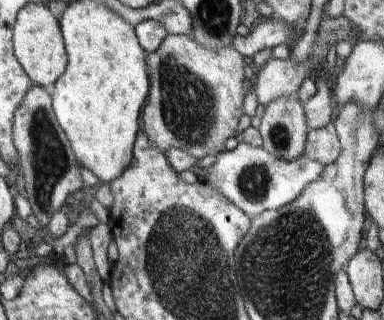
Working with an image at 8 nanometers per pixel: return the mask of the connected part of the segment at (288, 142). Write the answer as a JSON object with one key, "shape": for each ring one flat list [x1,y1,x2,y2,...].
{"shape":[[297,94,278,97,265,107,266,112,262,116,262,124,258,128,263,139,262,147,273,156,286,161,300,157,305,152,307,133,310,129,305,118,305,106,302,105]]}

